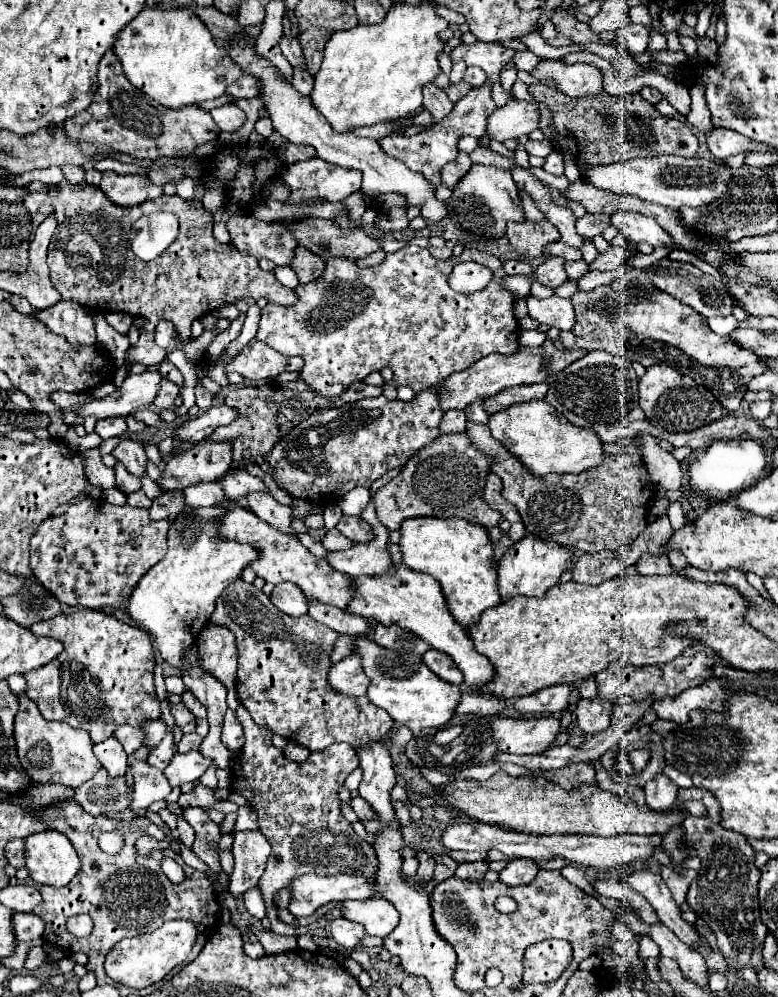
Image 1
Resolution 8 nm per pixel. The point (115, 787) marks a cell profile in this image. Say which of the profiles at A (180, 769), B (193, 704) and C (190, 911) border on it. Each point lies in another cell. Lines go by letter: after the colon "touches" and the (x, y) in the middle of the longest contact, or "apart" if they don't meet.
A: apart
B: apart
C: touches (87, 811)

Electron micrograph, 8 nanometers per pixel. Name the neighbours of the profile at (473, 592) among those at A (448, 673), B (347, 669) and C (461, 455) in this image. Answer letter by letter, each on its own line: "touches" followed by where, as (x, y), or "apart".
A: apart
B: apart
C: touches (443, 518)

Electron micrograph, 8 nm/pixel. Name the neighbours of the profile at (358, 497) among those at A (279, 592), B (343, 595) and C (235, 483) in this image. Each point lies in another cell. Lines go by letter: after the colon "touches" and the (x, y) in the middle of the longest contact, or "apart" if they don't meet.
A: apart
B: apart
C: apart

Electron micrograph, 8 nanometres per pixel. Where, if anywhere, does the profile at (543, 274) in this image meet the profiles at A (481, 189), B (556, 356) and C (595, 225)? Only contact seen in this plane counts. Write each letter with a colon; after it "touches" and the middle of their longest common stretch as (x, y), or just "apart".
A: apart
B: apart
C: apart

